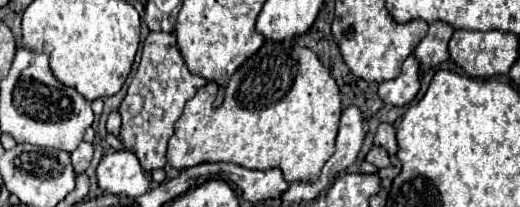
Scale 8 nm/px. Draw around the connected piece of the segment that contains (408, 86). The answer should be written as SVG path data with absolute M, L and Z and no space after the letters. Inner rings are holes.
M409 55L403 63L401 75L397 79L391 81L383 81L379 85L379 97L387 103L387 105L397 105L403 107L407 103L411 103L421 87L421 67L415 55Z

